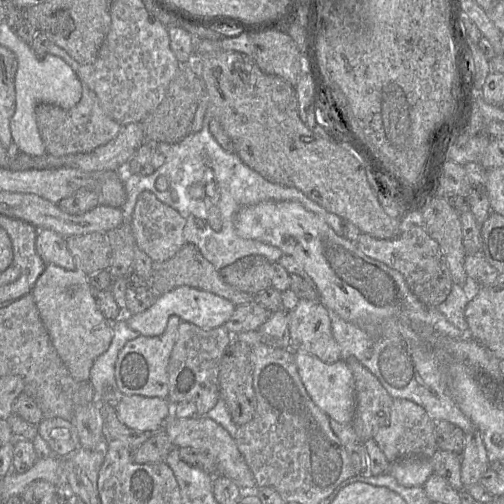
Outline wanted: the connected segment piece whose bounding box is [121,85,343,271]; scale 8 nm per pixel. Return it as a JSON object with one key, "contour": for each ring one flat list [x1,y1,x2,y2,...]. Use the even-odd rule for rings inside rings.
{"contour":[[203,85,203,95,191,124,191,133,178,143,154,144,165,156,165,163,149,175,127,173,123,170,123,184,127,194,126,202,121,207,124,221,131,221,139,194,146,190,152,192,160,201,177,210,185,218,183,236,186,244,195,245,217,271,245,256,259,255,274,263,284,254,277,247,257,240,245,239,237,234,234,218,242,207,265,201,299,202,323,219,337,235,343,236,343,230,337,228,335,219,321,210,320,205,309,199,303,192,294,187,270,182,246,165,237,154,225,151,209,130,212,119,208,95],[160,176,164,176,169,183,164,191,156,188,156,181],[212,207,219,208,222,223,219,231,213,230,207,221]]}

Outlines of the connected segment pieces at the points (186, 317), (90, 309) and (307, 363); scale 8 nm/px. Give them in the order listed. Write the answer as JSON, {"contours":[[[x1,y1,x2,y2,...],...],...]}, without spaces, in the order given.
{"contours":[[[179,286,156,298,154,304,137,314,124,314,128,326,142,336,159,336,167,326,171,315,177,315,184,322,192,323,202,329,213,329,224,326,232,316,235,305,227,299,208,291,190,286]],[[47,264,31,294,48,336,70,375,78,382,88,382,94,361,109,348,113,336,112,322,97,307,88,275,77,269,66,270,55,264]],[[294,352,294,360,301,381,313,402,332,420,342,425,352,425,355,412,355,388,351,370,345,360,326,364,316,356,305,352]]]}

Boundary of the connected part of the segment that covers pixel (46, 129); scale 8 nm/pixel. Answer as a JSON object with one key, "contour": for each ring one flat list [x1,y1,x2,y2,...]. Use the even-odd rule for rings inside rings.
{"contour":[[85,83,81,99,73,108,41,103,36,107,36,121,46,152,53,156,89,153,113,140,122,128,105,113,96,94]]}

